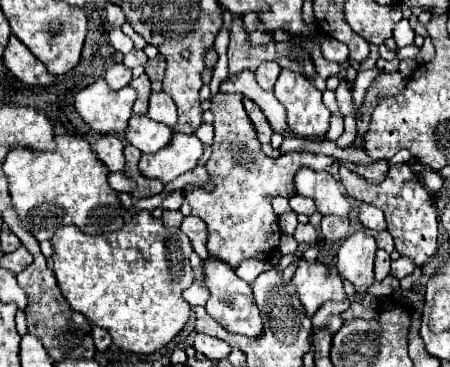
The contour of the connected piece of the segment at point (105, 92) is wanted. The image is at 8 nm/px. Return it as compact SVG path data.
M97 78L75 96L75 110L95 132L119 134L127 128L135 96L131 86L113 92L103 78Z

